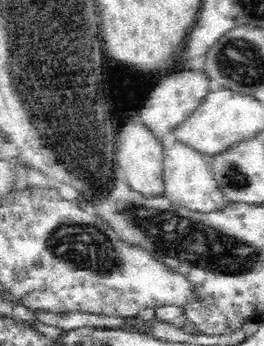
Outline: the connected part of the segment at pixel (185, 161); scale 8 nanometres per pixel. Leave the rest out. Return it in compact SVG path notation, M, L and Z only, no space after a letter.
M173 141L171 144L165 143L162 152L162 187L172 202L193 211L211 211L223 208L227 199L223 197L222 191L211 174L211 155L179 141Z

